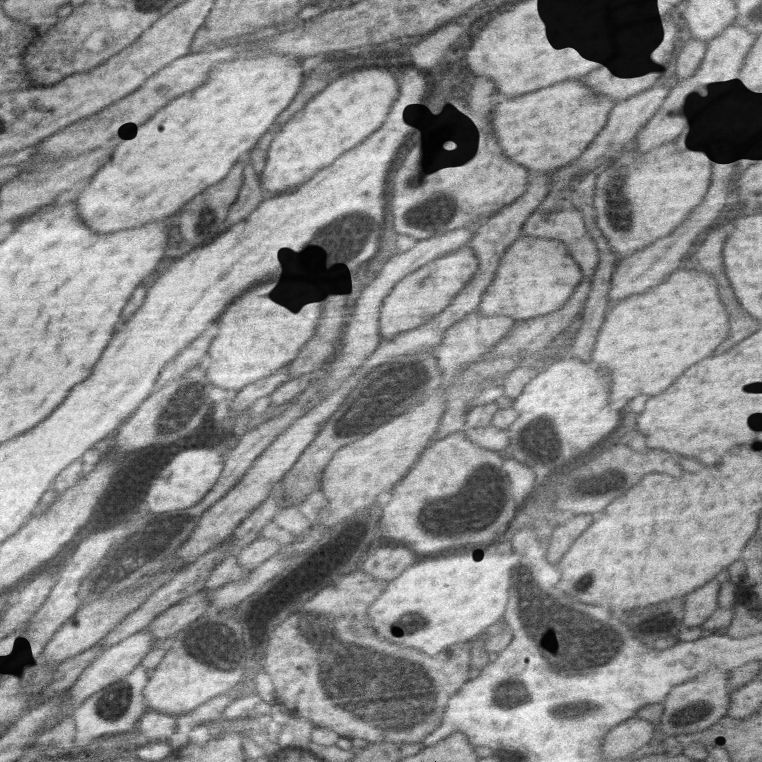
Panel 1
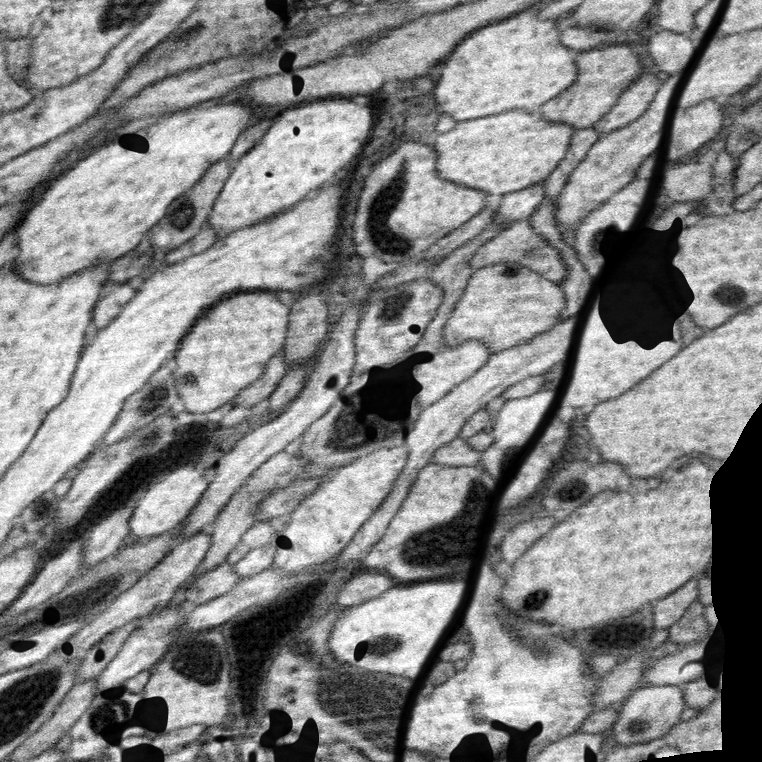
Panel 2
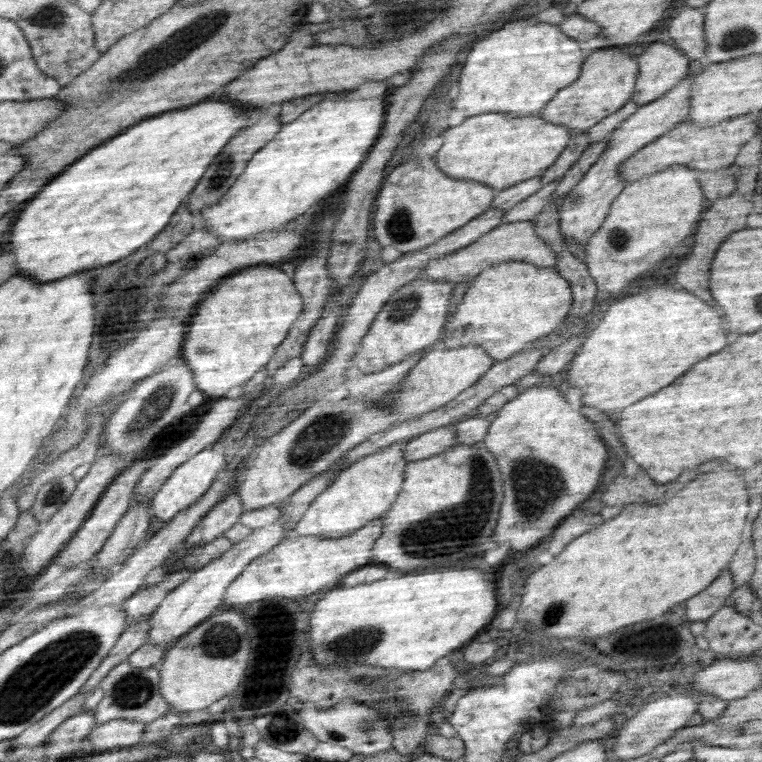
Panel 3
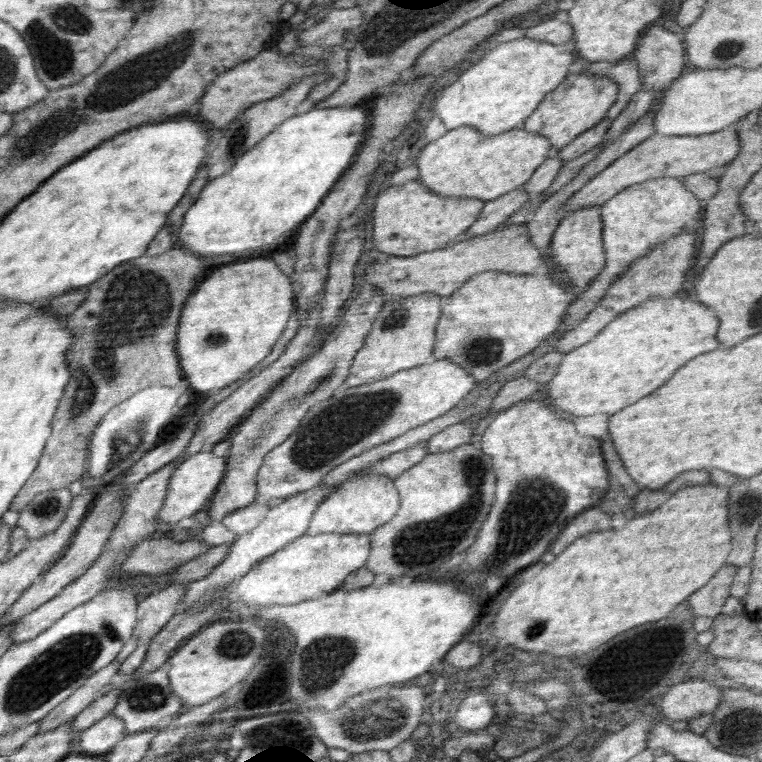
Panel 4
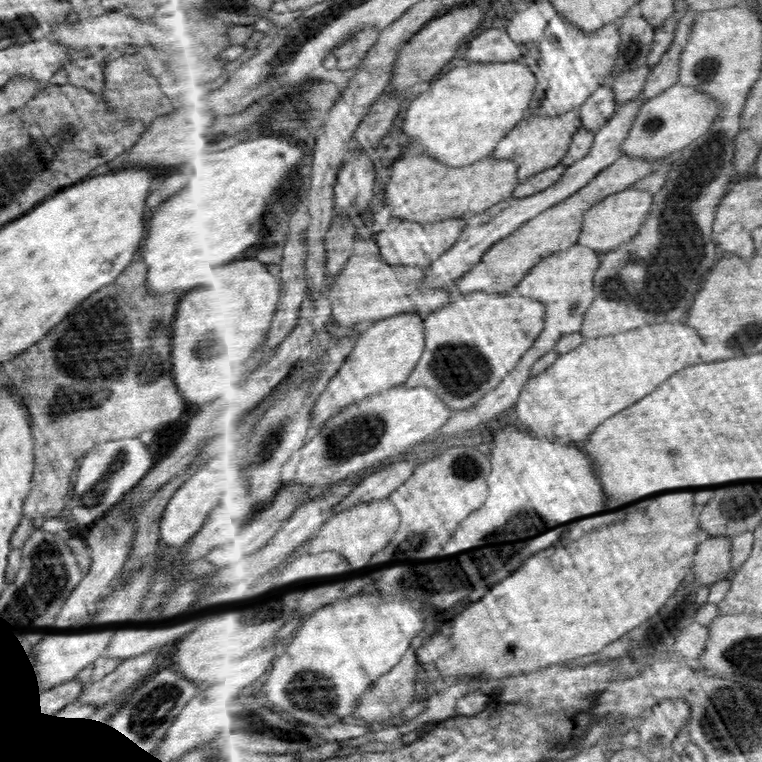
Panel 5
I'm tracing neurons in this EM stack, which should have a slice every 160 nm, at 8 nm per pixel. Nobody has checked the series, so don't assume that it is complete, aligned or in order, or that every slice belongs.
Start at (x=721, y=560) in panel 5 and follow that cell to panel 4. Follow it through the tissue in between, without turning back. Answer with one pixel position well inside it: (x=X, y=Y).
(x=707, y=603)

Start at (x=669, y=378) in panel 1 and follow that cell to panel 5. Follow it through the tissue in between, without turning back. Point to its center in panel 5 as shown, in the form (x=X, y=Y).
(x=602, y=376)

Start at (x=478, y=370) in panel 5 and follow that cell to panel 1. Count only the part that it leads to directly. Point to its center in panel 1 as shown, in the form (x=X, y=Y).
(x=535, y=277)

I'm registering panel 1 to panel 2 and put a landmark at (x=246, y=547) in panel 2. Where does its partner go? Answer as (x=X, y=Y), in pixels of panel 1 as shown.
(x=262, y=527)

